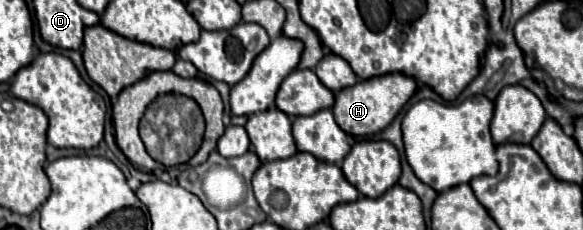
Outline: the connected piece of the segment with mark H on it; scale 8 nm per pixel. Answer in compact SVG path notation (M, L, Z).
M401 72L359 80L355 86L343 88L335 94L335 106L333 106L335 122L339 124L341 130L345 130L351 136L361 136L361 138L373 136L391 124L391 120L397 116L397 112L413 96L415 88L417 88L415 78L401 74Z

